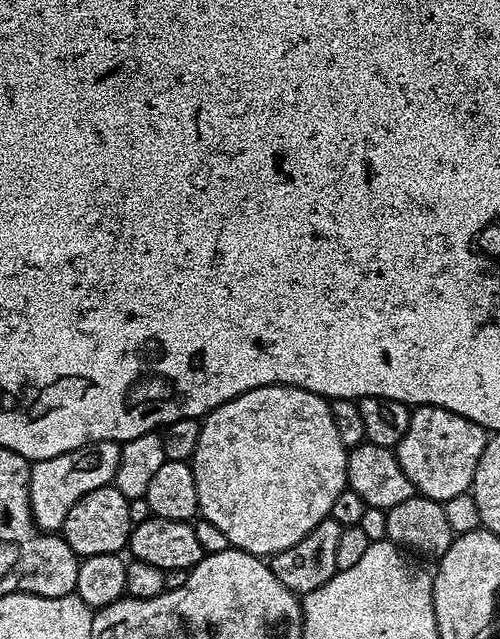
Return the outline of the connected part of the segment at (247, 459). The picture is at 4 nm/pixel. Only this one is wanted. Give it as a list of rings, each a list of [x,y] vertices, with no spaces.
[[[263,386],[254,388],[204,415],[200,424],[198,448],[190,460],[198,492],[198,510],[203,518],[210,520],[210,524],[215,524],[226,535],[229,547],[257,556],[271,556],[298,544],[298,540],[305,538],[318,523],[331,515],[334,500],[338,500],[338,496],[348,484],[348,450],[342,440],[338,440],[338,432],[334,429],[334,418],[330,416],[328,404],[329,399],[314,392],[306,392],[297,386]]]

